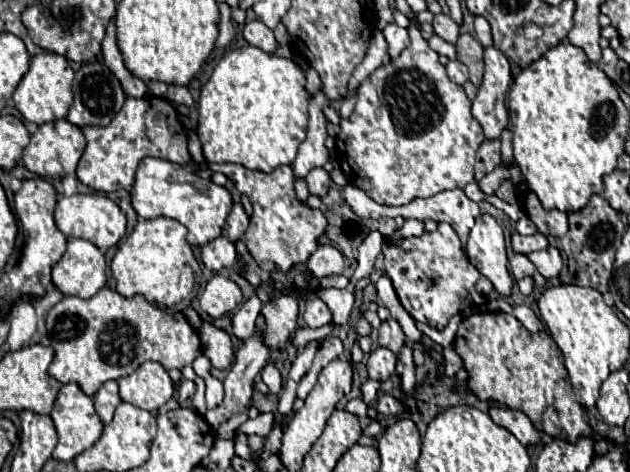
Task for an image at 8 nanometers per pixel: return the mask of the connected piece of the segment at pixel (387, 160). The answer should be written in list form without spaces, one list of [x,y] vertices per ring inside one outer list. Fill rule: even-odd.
[[[410,26],[410,46],[400,54],[396,56],[396,60],[388,60],[386,64],[382,64],[380,68],[376,68],[358,88],[356,92],[356,106],[354,106],[354,112],[350,118],[342,120],[340,122],[340,134],[336,136],[336,160],[342,168],[342,172],[348,176],[348,180],[352,184],[356,184],[358,188],[362,188],[372,200],[376,200],[378,204],[386,204],[386,206],[402,206],[402,204],[408,204],[410,200],[414,198],[428,198],[428,196],[434,196],[442,190],[452,190],[452,188],[464,188],[468,182],[474,182],[474,156],[476,156],[476,150],[478,146],[484,142],[484,132],[478,124],[476,118],[472,118],[470,114],[470,100],[468,96],[464,94],[464,88],[454,84],[448,76],[446,76],[446,70],[444,66],[438,62],[438,54],[428,46],[428,42],[422,38],[420,30],[416,26]]]

